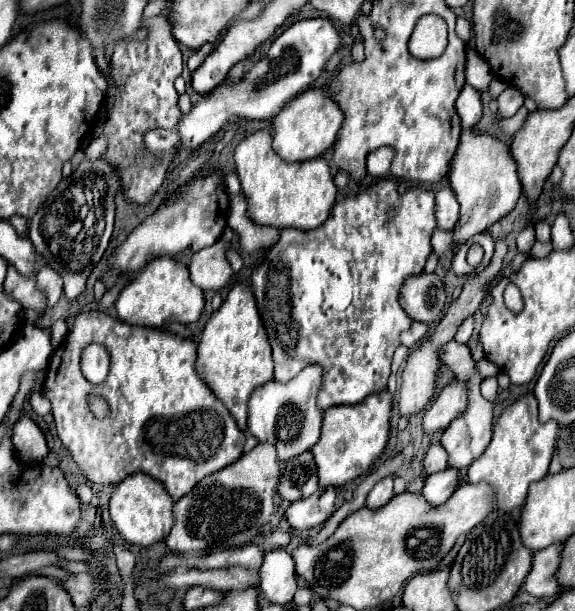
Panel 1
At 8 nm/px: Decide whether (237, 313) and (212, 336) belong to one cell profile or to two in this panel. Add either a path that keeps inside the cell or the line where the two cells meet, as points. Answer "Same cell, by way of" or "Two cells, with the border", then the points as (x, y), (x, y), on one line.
Same cell, by way of (232, 330)

